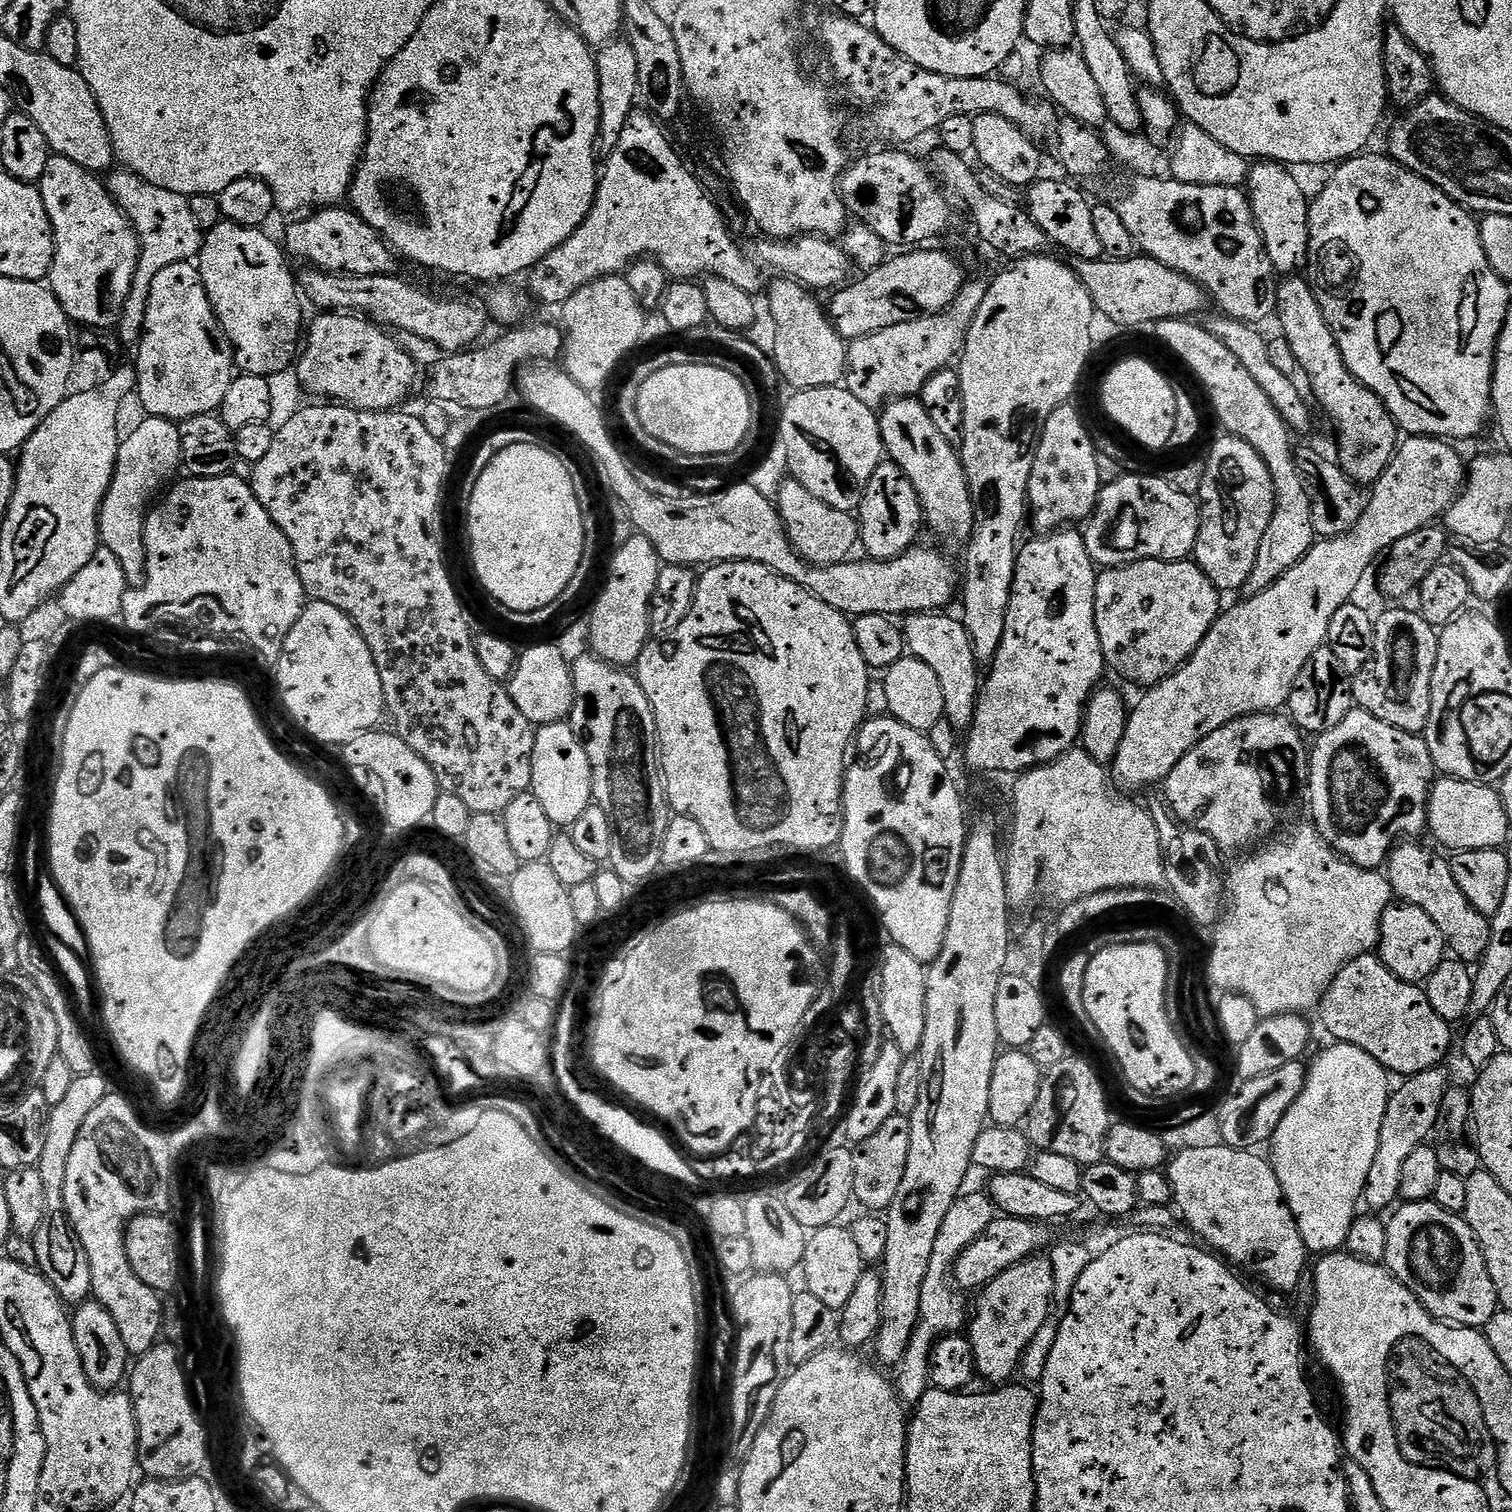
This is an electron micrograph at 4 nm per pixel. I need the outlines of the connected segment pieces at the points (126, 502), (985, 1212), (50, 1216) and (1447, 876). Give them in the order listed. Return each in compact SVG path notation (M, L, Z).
M145 417L128 436L123 437L119 452L116 455L115 471L111 484L99 510L99 536L101 547L116 556L124 574L127 585L131 587L141 581L142 569L145 565L144 524L152 505L161 492L173 481L176 470L181 467L181 436L177 423L160 417Z
M972 1194L957 1197L946 1218L942 1220L938 1234L931 1247L930 1264L923 1279L922 1292L919 1294L919 1314L916 1326L912 1331L911 1340L907 1344L903 1357L897 1363L892 1372L892 1381L897 1396L903 1403L915 1404L922 1394L929 1388L928 1383L928 1358L932 1345L938 1338L953 1335L963 1329L966 1322L966 1308L961 1299L963 1297L955 1291L949 1282L952 1267L956 1263L957 1256L974 1240L984 1232L987 1225L996 1218L996 1207L985 1194Z
M94 1071L85 1076L73 1078L66 1098L62 1098L62 1102L58 1102L58 1106L54 1106L47 1113L42 1158L38 1165L42 1176L42 1186L45 1187L48 1195L48 1212L42 1218L42 1226L34 1237L37 1260L35 1263L38 1265L38 1271L52 1283L61 1301L72 1306L82 1304L92 1296L92 1279L90 1278L90 1262L86 1262L86 1254L81 1250L68 1218L64 1215L62 1207L62 1197L66 1192L64 1171L66 1161L70 1158L70 1150L74 1150L78 1130L82 1130L82 1122L86 1122L86 1118L90 1118L90 1110L94 1110L94 1106L98 1106L98 1102L102 1102L110 1094L107 1078L100 1075L99 1071Z
M1420 842L1397 843L1388 853L1382 872L1391 895L1397 901L1418 906L1418 910L1426 910L1434 926L1438 926L1447 951L1455 959L1461 962L1479 961L1488 948L1489 917L1474 910L1466 896L1458 890L1458 884L1452 877L1451 863L1416 843Z

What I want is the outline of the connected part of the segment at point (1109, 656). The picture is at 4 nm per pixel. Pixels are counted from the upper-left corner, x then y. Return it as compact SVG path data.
M1139 560L1122 568L1103 569L1096 578L1094 614L1105 665L1132 684L1159 684L1186 663L1200 639L1212 629L1212 623L1222 611L1220 599L1221 593L1194 562Z

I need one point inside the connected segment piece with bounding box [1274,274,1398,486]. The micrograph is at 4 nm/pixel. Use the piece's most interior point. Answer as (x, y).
(1366, 433)

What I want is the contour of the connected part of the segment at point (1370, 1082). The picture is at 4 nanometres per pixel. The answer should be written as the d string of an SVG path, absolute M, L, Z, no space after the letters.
M1334 1042L1324 1049L1305 1071L1303 1088L1274 1130L1266 1159L1278 1178L1285 1204L1292 1216L1304 1247L1316 1256L1339 1251L1356 1219L1359 1191L1365 1184L1378 1150L1382 1114L1390 1095L1386 1070L1370 1054L1348 1043Z

